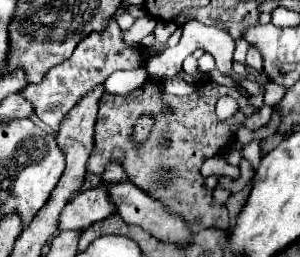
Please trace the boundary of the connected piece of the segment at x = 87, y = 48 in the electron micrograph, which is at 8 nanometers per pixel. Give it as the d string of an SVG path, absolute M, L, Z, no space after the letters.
M116 19L108 21L108 29L104 33L90 33L76 45L74 53L62 61L60 65L52 67L40 85L28 85L22 95L32 101L36 115L50 127L50 129L60 129L60 121L68 115L68 109L84 97L84 93L90 93L96 85L102 85L106 77L118 69L140 69L146 65L146 59L150 53L144 47L132 47L122 39L122 29L118 27Z

